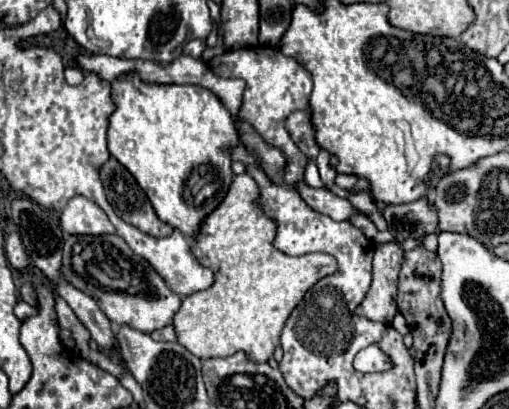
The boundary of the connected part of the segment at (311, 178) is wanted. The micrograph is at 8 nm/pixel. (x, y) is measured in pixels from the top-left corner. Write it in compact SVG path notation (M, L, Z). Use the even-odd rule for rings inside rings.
M308 160L306 164L306 170L304 170L304 180L312 186L312 188L324 188L322 180L320 180L320 174L318 174L318 166L316 166L316 160Z

